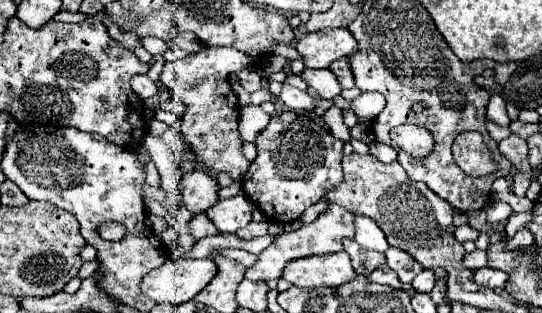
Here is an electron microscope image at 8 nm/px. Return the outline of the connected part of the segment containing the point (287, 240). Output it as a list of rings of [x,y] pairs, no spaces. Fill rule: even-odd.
[[[330,203],[312,223],[302,225],[298,231],[290,231],[290,233],[278,235],[276,241],[268,249],[264,249],[260,253],[258,263],[246,271],[246,279],[266,281],[266,283],[268,281],[276,281],[276,279],[280,279],[286,261],[292,261],[292,259],[298,259],[298,257],[306,257],[306,255],[342,251],[342,237],[354,237],[354,213],[350,213],[348,209],[342,209],[336,203]]]

